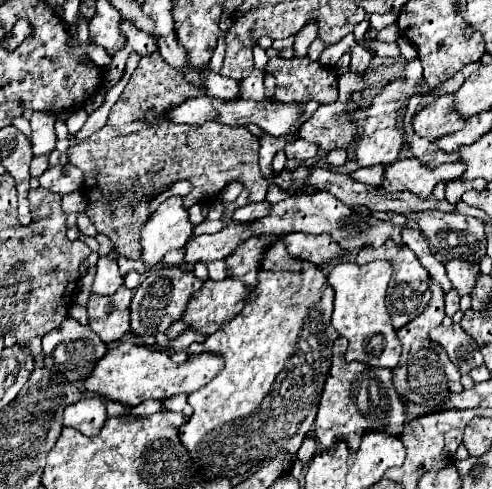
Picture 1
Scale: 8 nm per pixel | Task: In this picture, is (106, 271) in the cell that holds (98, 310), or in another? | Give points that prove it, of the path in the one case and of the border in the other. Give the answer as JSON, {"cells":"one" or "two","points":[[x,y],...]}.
{"cells":"two","points":[[92,293],[100,294],[101,296],[113,295],[124,285]]}

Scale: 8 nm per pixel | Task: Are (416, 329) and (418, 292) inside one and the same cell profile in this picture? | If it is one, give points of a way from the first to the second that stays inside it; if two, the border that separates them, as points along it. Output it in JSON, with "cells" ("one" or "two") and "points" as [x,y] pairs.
{"cells":"two","points":[[396,331],[425,311],[431,299],[431,291],[428,287],[428,279],[430,277]]}

